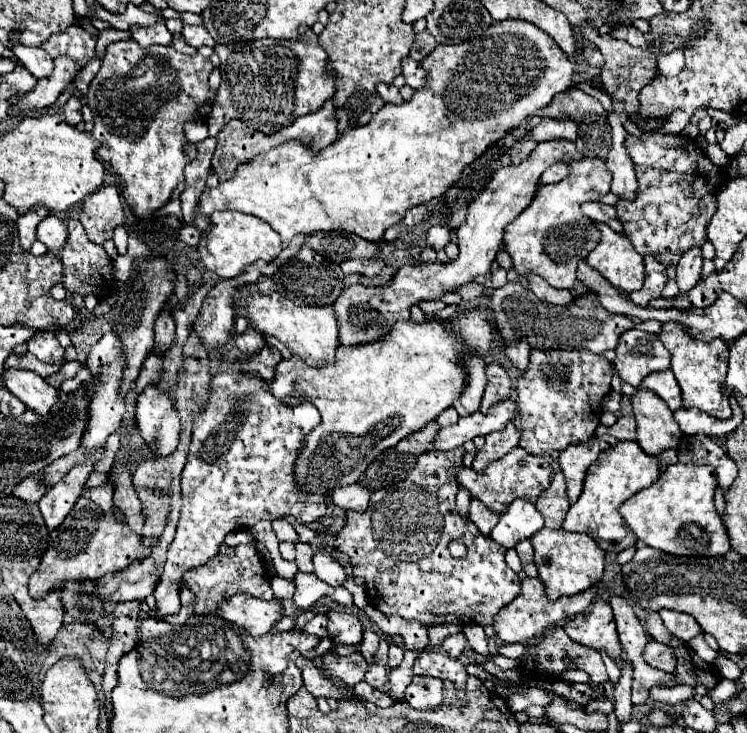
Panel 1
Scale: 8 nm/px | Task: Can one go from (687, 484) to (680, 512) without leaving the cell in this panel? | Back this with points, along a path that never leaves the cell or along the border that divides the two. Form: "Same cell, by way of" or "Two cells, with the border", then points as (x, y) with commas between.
Same cell, by way of (677, 498)

